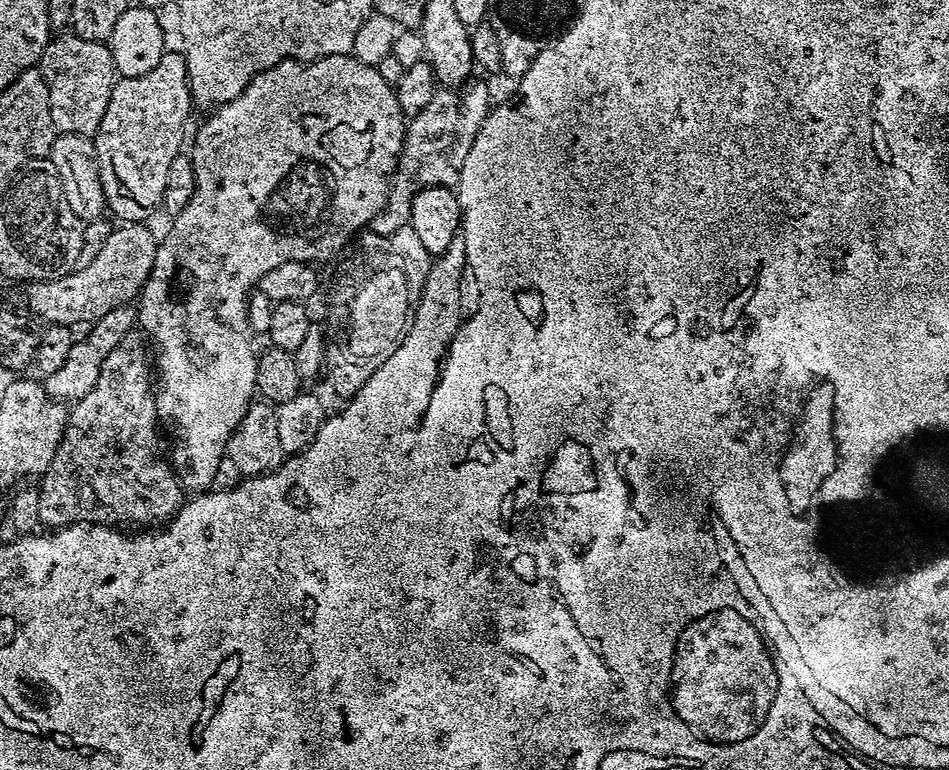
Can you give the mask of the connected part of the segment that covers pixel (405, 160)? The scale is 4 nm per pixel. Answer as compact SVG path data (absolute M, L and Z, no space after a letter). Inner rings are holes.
M471 84L467 85L469 88L465 96L452 86L437 87L427 102L420 107L418 114L407 121L404 129L404 145L396 158L396 171L392 173L396 177L396 184L400 184L404 176L412 176L412 184L408 184L408 188L412 188L413 194L418 194L418 190L424 188L420 180L416 180L416 176L420 176L420 164L424 164L420 156L424 156L424 148L428 148L428 144L436 148L436 152L428 152L428 156L440 156L440 160L428 160L428 168L432 168L432 172L444 172L444 168L452 168L452 160L459 160L461 163L464 161L462 146L469 143L480 121L490 111L487 86ZM444 160L448 160L448 164L444 164Z

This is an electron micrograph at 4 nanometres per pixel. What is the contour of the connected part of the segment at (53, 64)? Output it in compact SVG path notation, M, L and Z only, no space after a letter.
M56 34L49 39L48 45L44 47L44 53L40 55L38 65L42 78L46 78L46 90L50 94L50 118L57 133L95 137L102 122L102 114L106 114L106 106L110 106L110 94L118 79L116 63L107 43L78 38L74 34L62 35L66 34Z

